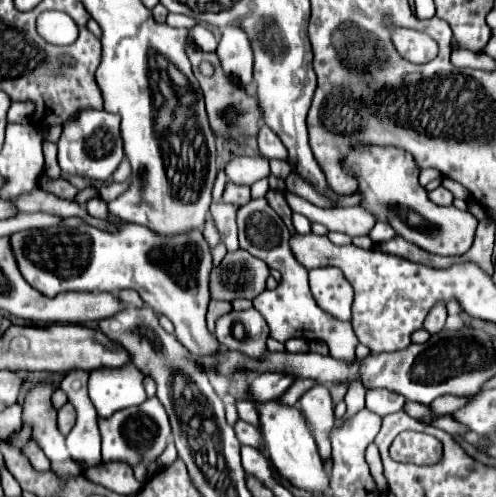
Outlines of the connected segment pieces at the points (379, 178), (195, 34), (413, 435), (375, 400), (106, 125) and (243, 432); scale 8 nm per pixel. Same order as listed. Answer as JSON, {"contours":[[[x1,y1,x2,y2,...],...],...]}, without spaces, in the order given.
{"contours":[[[369,146,351,152,345,166,359,180,359,192,365,196,363,208,373,212,377,220,389,222,399,236,439,256,461,256,473,246,477,230,475,216,467,210,457,210,455,206,443,208,433,204,427,198,427,190,419,186,419,168,409,152,393,146]],[[197,24,195,28,191,28,189,36,193,38,193,42,195,42,201,50,213,52,213,50,217,48,217,40,215,40,215,36,213,36,211,30,207,30,203,24]],[[401,432,391,444,391,458,405,464,437,464,441,460,441,442,419,432]],[[367,390,367,400,365,408,371,410,373,414,385,418,397,410,403,410,403,404,407,402,401,398,401,394,393,394,389,390]],[[83,110,63,126,59,148,59,166,67,174,91,180,107,180,123,160,123,140,119,136,119,118,105,110]],[[239,420,235,424,235,434,237,434,239,442,245,444,245,446,253,446,257,450,261,450,265,446,265,440,263,440,263,434,261,434,259,426,253,426,253,424,247,424,247,422]]]}

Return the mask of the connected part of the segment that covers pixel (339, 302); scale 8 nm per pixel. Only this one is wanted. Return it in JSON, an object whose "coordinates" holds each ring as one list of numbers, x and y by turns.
{"coordinates":[[315,268,309,270,311,294,321,310,337,318,339,322,351,322,353,288,341,276,337,268]]}

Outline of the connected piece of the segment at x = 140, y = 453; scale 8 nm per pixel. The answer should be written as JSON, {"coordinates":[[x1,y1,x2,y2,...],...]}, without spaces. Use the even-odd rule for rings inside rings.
{"coordinates":[[147,398,139,406,119,410,111,418,99,418,99,430,103,438,103,462,127,462,129,466,137,466,141,462,155,462,171,440,169,418,157,398]]}

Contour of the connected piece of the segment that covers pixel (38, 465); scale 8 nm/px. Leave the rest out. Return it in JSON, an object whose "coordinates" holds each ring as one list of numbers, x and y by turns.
{"coordinates":[[27,440,27,444,23,446,23,452,25,452,25,456,29,458,29,462,31,462,31,466,35,470,39,470,39,472,47,472,49,470,49,460,45,458,45,454,37,448,37,444,33,440]]}

